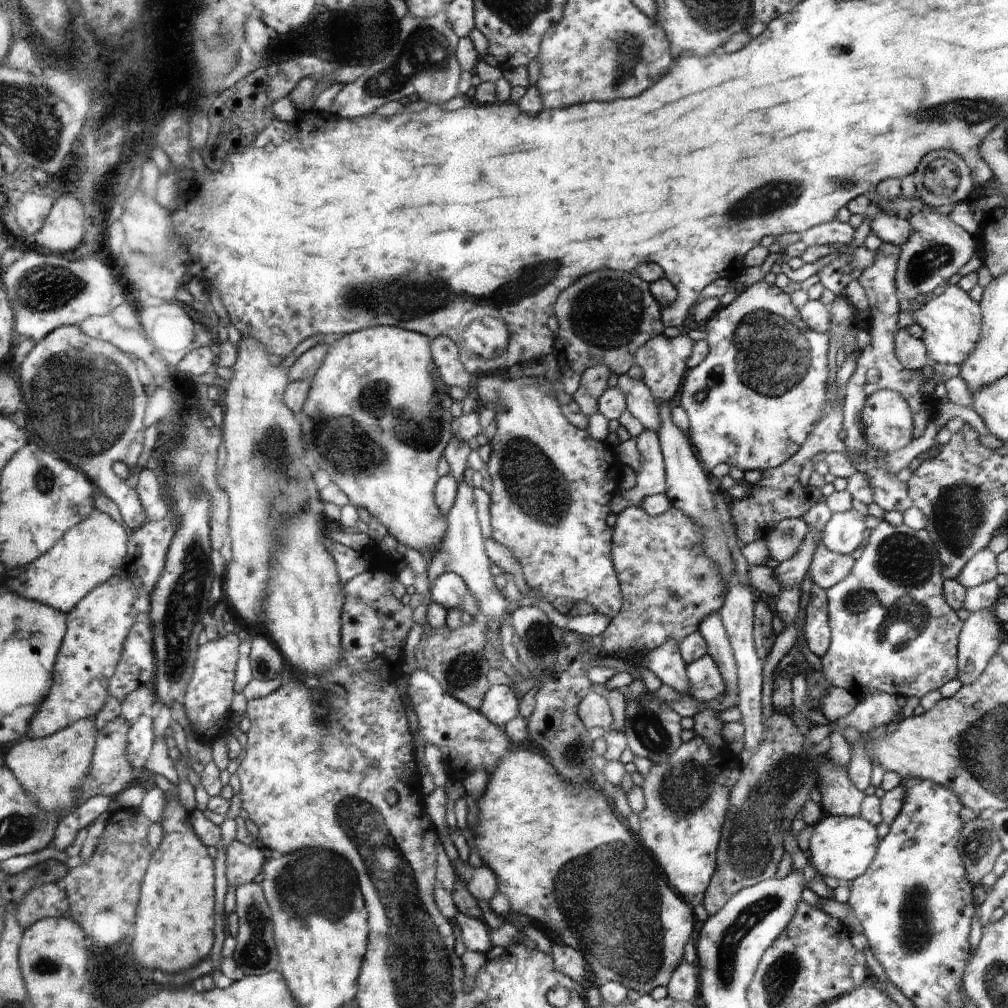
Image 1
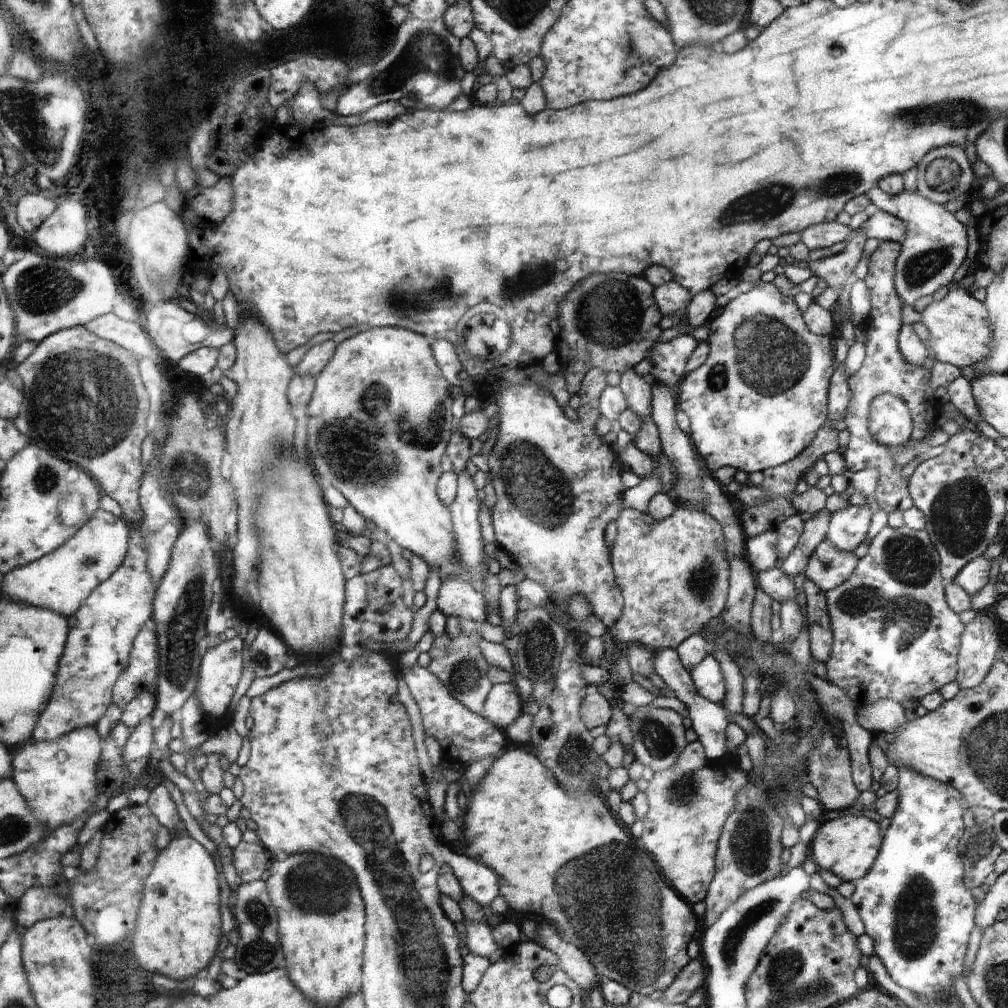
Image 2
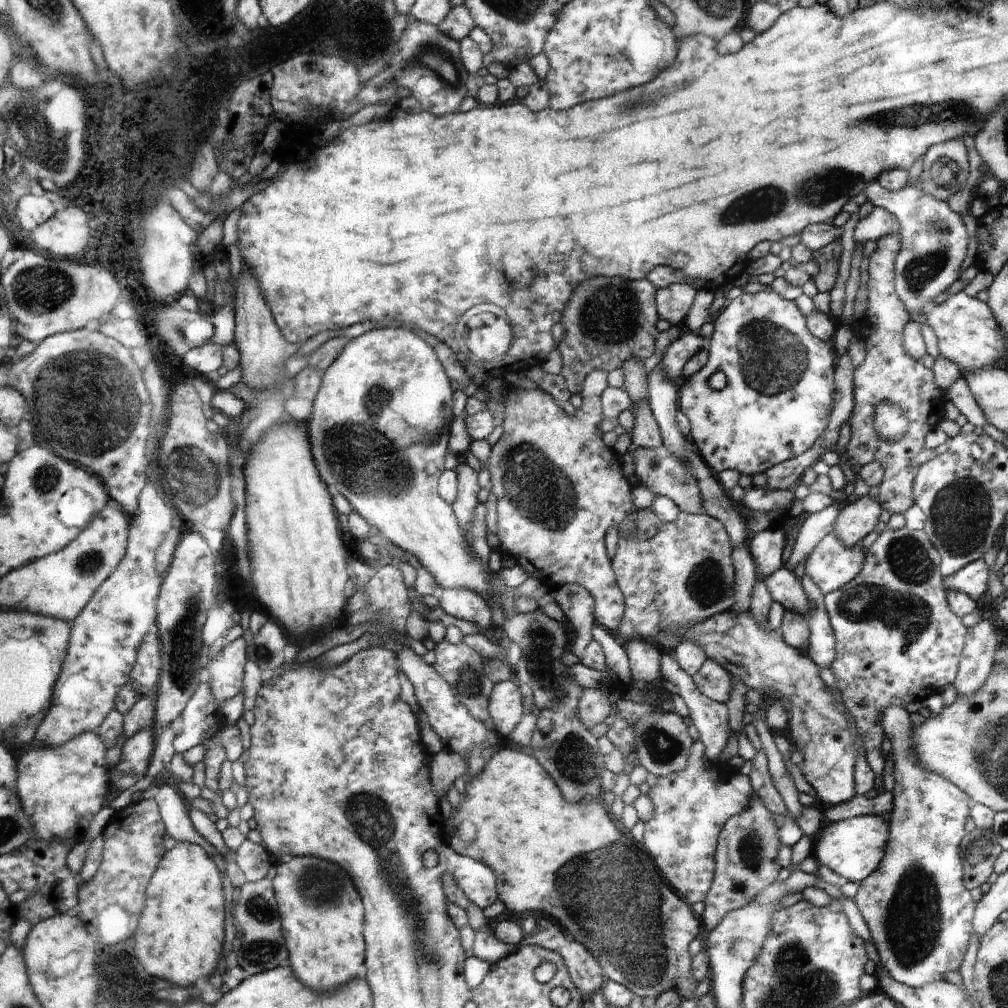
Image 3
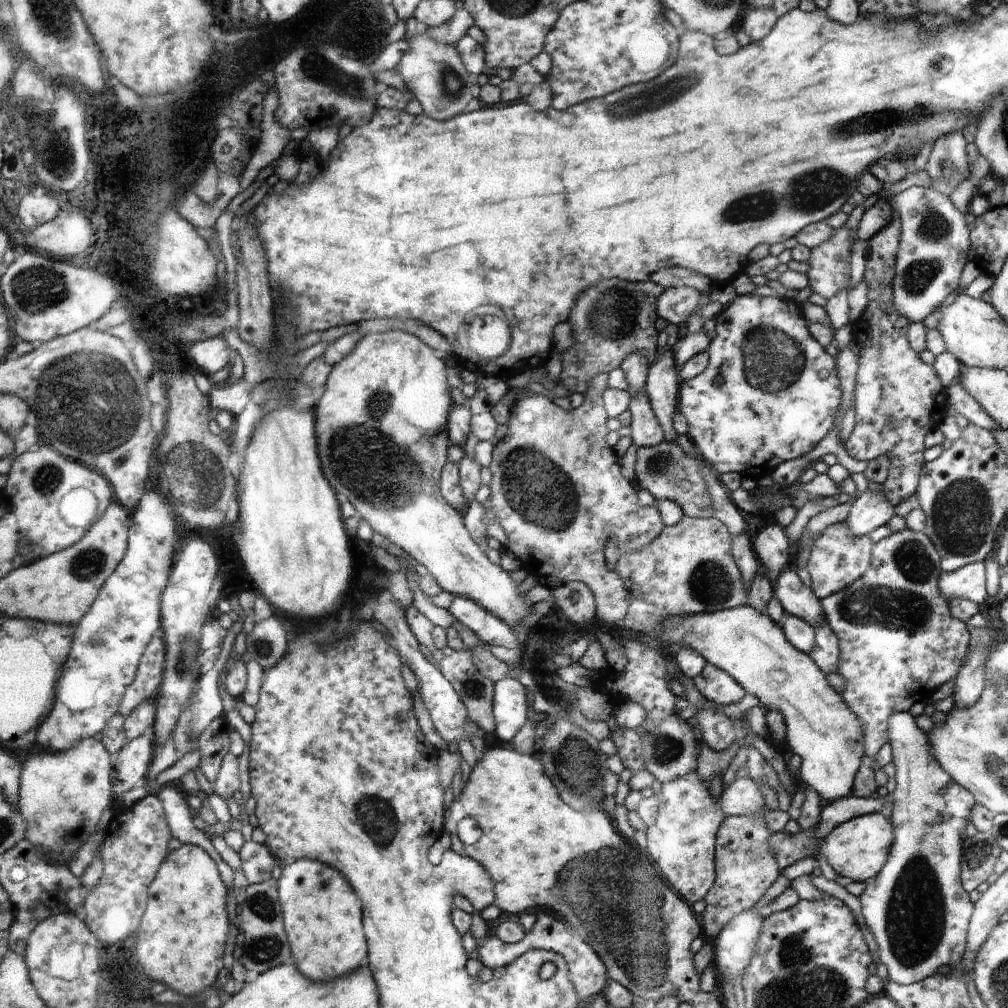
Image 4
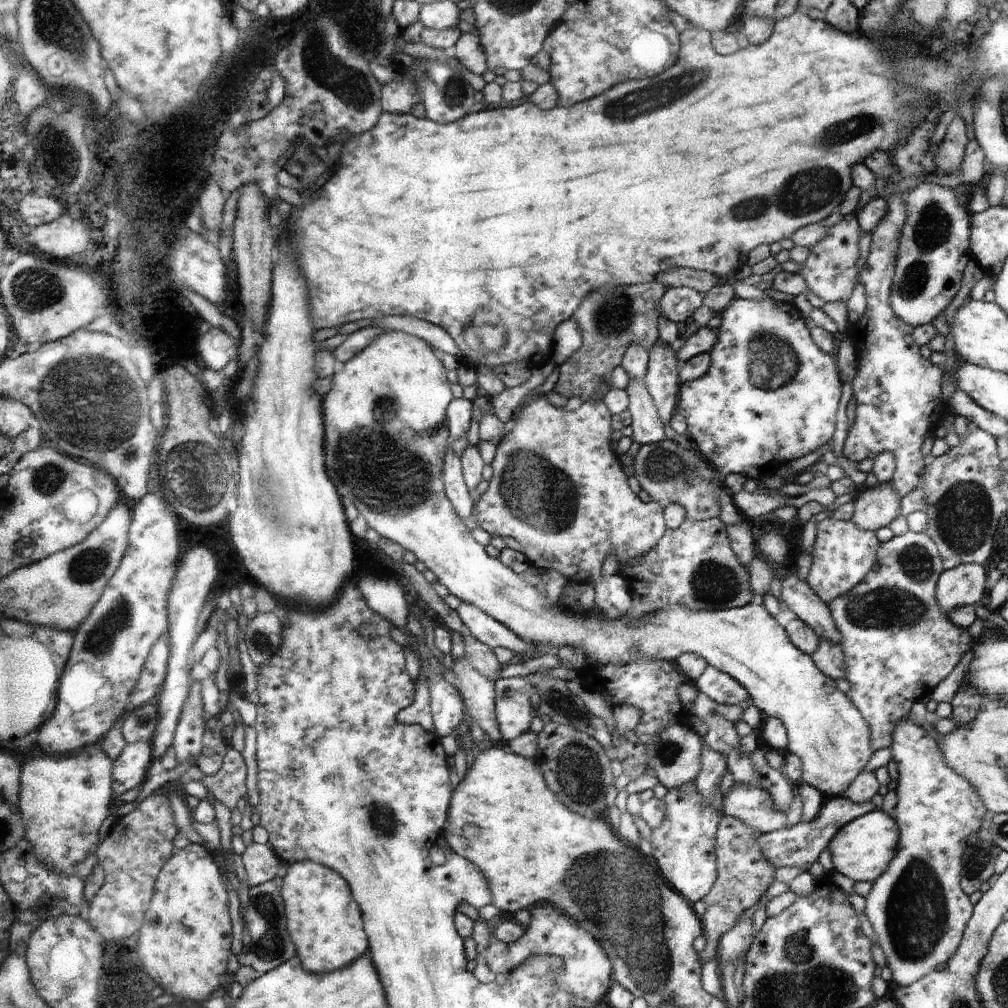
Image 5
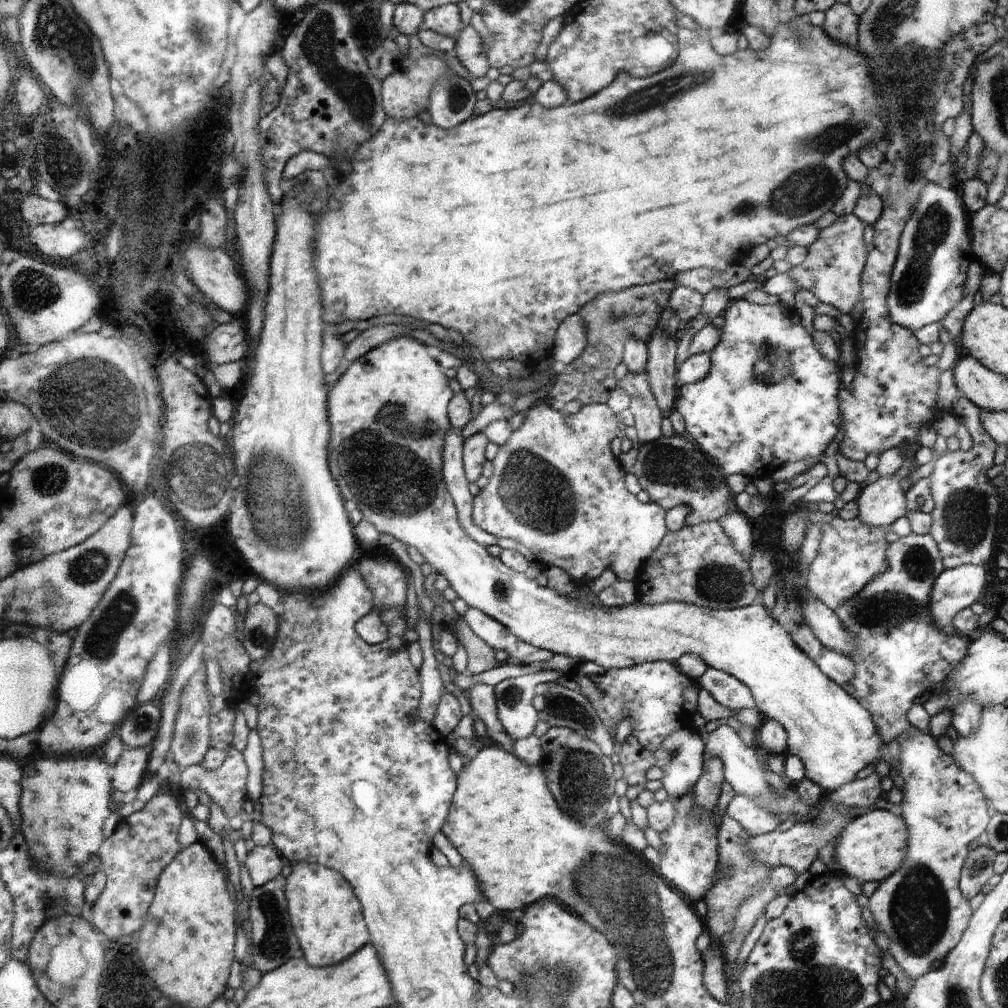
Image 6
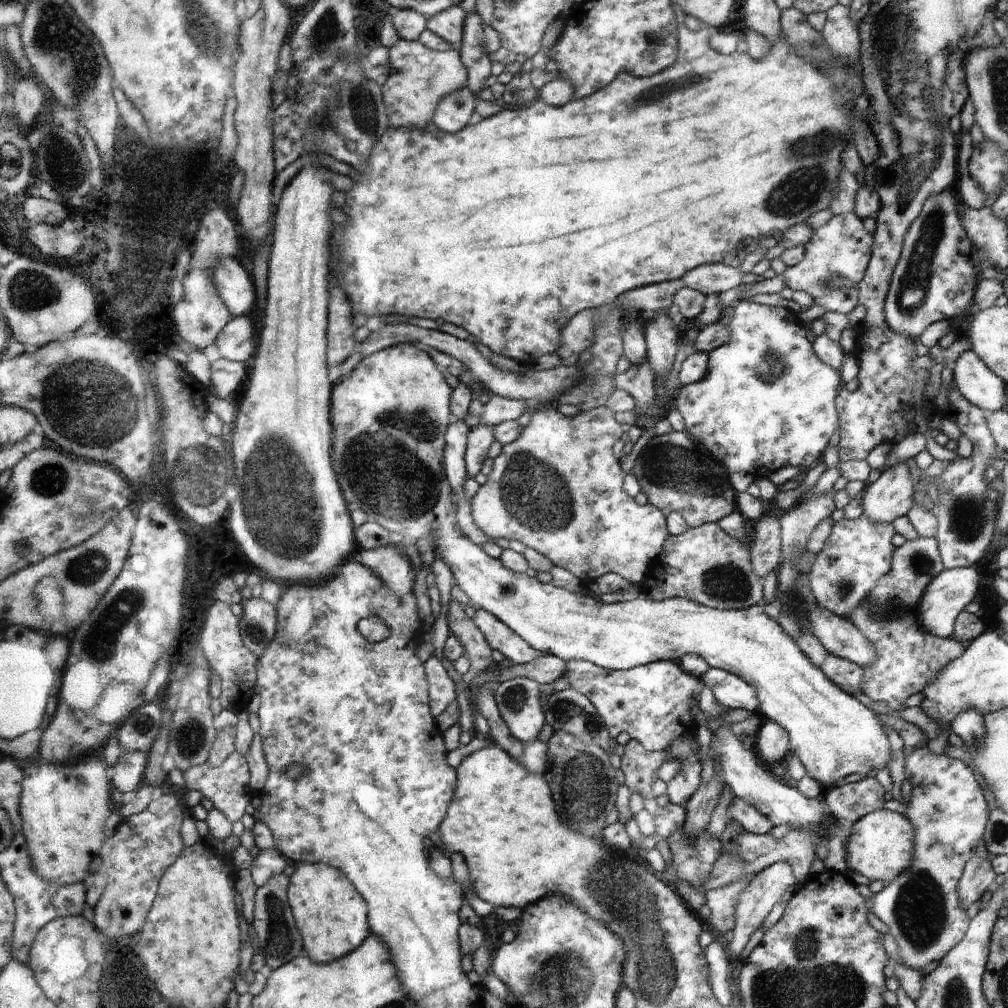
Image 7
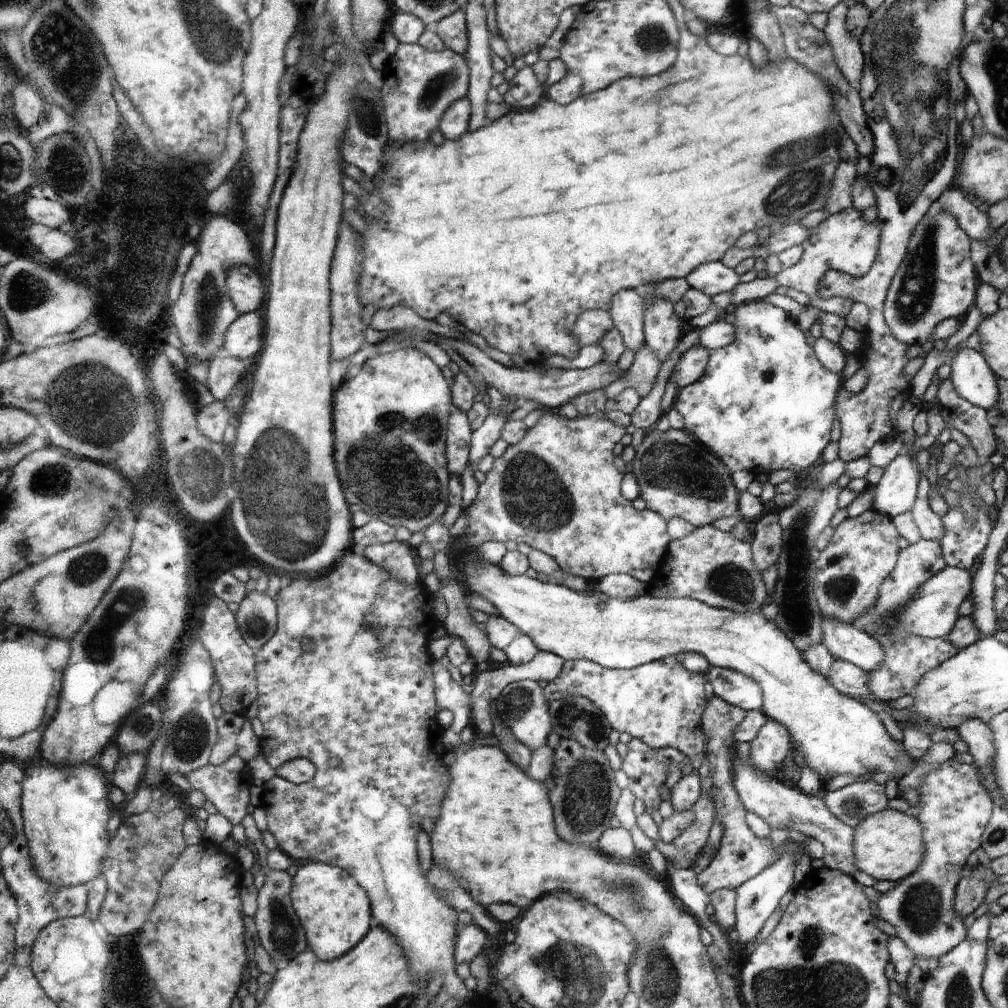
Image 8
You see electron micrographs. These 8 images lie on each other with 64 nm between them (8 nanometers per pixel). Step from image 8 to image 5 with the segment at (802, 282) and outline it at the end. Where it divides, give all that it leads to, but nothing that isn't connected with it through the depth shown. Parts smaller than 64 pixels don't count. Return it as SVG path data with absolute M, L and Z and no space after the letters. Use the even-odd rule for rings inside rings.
M855 213L844 216L832 227L826 227L824 238L818 240L810 248L808 258L800 266L800 276L804 278L808 291L814 292L826 303L844 302L847 304L859 282L860 267L857 266L857 261L860 258L858 242L861 236L859 220Z

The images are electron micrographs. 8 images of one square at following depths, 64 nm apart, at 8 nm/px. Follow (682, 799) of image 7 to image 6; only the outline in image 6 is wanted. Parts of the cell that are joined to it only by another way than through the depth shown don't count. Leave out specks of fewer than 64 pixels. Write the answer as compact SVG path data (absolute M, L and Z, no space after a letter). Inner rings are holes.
M682 729L672 732L655 754L656 766L662 770L662 784L669 796L686 796L693 792L702 774L705 741L698 732Z

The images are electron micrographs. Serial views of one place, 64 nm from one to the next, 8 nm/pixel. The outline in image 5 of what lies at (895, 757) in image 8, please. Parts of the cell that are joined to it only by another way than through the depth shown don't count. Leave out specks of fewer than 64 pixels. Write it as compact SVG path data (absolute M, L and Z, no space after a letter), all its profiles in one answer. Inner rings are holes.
M386 331L384 334L378 334L374 340L370 341L370 344L356 353L348 362L345 362L344 366L340 367L340 370L336 372L336 376L332 376L332 382L330 382L330 390L324 395L324 460L328 460L328 476L332 476L332 482L336 484L336 488L340 488L340 496L344 498L350 498L350 502L356 506L360 515L362 515L369 528L376 530L382 538L388 538L396 544L400 544L405 550L410 550L422 564L427 566L430 572L434 572L434 576L437 578L437 582L442 584L446 590L449 590L451 594L457 596L461 601L468 602L468 604L474 604L477 606L484 614L488 614L494 620L504 624L506 628L512 629L512 632L516 633L516 636L520 638L524 637L535 644L542 644L542 646L549 646L552 649L555 648L576 648L580 650L582 654L586 656L592 656L596 658L601 665L625 665L630 664L630 662L636 662L636 660L644 660L644 658L658 659L658 660L668 660L668 662L675 662L684 653L696 653L699 654L706 662L708 666L713 666L714 668L720 669L725 673L728 673L731 677L735 677L737 681L747 692L750 693L750 698L754 705L756 705L764 714L765 717L776 717L782 724L787 732L787 752L795 754L802 761L802 781L806 784L812 784L814 788L818 788L821 794L826 798L840 797L854 782L854 778L864 770L864 764L870 760L872 756L872 740L871 740L871 725L868 724L868 720L864 720L864 714L860 712L852 700L838 690L836 687L836 682L832 677L825 674L812 660L811 656L808 656L805 652L798 650L788 634L786 634L785 628L780 626L778 622L773 618L763 605L754 605L751 602L743 607L734 607L731 609L710 611L710 610L690 610L686 606L670 606L670 608L664 608L657 612L650 612L650 614L644 614L640 618L634 618L630 616L630 612L626 612L624 616L620 618L605 618L603 620L592 617L590 613L578 612L578 610L570 610L568 606L564 606L562 602L549 603L549 598L544 592L539 592L534 588L534 584L529 583L525 580L524 574L516 573L511 568L503 563L499 558L488 556L486 548L477 541L472 533L458 518L452 502L446 498L444 494L444 486L442 482L442 471L444 468L444 456L446 456L446 450L448 450L448 428L447 424L447 408L452 403L452 390L450 390L450 384L446 380L446 370L444 370L444 364L434 356L432 348L424 342L424 339L418 340L414 338L413 335L408 333L403 333L402 331Z

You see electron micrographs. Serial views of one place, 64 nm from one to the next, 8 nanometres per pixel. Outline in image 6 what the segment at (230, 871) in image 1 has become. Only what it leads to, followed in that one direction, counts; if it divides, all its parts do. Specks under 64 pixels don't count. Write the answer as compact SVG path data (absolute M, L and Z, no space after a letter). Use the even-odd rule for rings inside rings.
M256 845L252 852L248 853L247 868L255 887L275 879L285 865L285 860L271 845Z

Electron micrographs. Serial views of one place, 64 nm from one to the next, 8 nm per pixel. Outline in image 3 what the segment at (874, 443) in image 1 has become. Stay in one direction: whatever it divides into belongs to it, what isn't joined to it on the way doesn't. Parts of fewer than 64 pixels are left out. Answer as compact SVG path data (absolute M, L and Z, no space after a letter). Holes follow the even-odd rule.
M883 401L875 408L875 432L883 440L896 441L909 430L910 422L898 403Z

